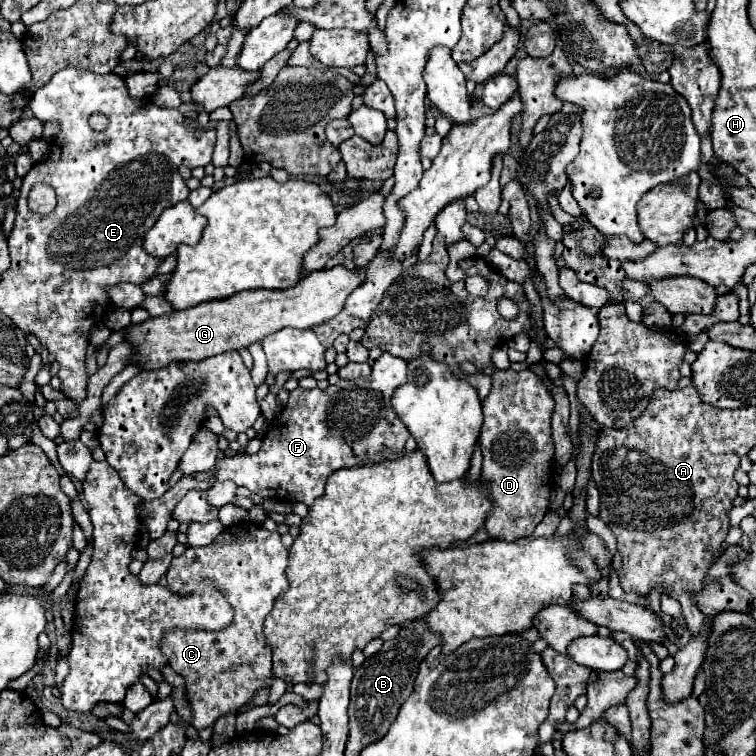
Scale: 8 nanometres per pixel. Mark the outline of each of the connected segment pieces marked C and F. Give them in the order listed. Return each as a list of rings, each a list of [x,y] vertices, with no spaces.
[[[243,522],[237,526],[225,528],[213,543],[201,546],[201,548],[187,548],[185,554],[173,558],[169,572],[165,576],[171,592],[181,594],[181,596],[191,594],[191,592],[195,592],[197,584],[201,584],[203,580],[211,580],[211,584],[223,596],[227,596],[227,600],[235,612],[231,624],[223,630],[205,632],[199,628],[191,628],[191,630],[171,628],[163,634],[163,640],[161,640],[161,650],[163,650],[169,666],[179,676],[185,678],[185,692],[187,692],[187,700],[191,704],[191,724],[197,730],[213,726],[217,718],[227,716],[229,712],[239,712],[239,708],[251,704],[255,692],[271,686],[271,680],[273,680],[271,650],[265,644],[263,622],[267,618],[267,612],[271,612],[275,598],[287,590],[285,568],[287,568],[287,548],[281,544],[279,532],[269,532],[255,522]]]
[[[383,352],[383,356],[373,362],[373,372],[369,378],[339,380],[335,386],[329,386],[325,390],[321,388],[303,390],[301,386],[291,390],[285,408],[279,412],[279,416],[271,420],[271,426],[263,436],[259,452],[253,456],[231,456],[219,460],[213,468],[215,480],[217,482],[231,480],[237,486],[249,488],[253,494],[259,494],[261,498],[273,498],[273,500],[281,498],[285,502],[303,502],[311,506],[313,500],[323,494],[325,480],[341,466],[385,462],[403,456],[405,442],[411,434],[393,412],[391,396],[395,388],[403,386],[405,382],[407,382],[407,362],[403,358],[391,356],[389,352]]]

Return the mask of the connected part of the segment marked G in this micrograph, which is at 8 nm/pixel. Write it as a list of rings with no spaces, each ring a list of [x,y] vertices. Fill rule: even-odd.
[[[335,266],[307,274],[293,288],[243,290],[225,300],[211,300],[187,310],[149,318],[141,324],[129,324],[125,340],[139,344],[139,352],[131,356],[131,364],[139,370],[159,370],[175,360],[203,360],[221,352],[247,348],[285,326],[313,328],[341,312],[347,296],[365,280],[365,270],[367,268],[347,270],[345,266]]]

